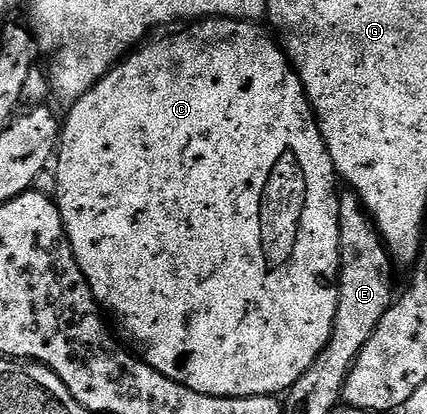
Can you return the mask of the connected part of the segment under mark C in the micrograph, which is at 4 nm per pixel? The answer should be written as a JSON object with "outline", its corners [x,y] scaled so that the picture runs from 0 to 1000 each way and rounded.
{"outline":[[[492,41],[445,58],[426,80],[405,80],[379,99],[351,97],[309,126],[283,140],[267,157],[262,171],[241,181],[213,220],[204,220],[183,244],[159,256],[162,285],[150,285],[138,348],[129,372],[129,408],[133,399],[133,466],[129,483],[133,507],[143,512],[143,527],[152,541],[152,556],[162,570],[162,585],[171,599],[176,626],[213,693],[218,717],[230,739],[258,768],[274,773],[283,792],[281,812],[307,836],[309,850],[328,860],[372,906],[438,935],[447,944],[466,944],[475,954],[496,959],[625,959],[632,954],[665,952],[696,923],[700,906],[738,877],[747,848],[766,838],[775,819],[775,800],[785,780],[785,742],[789,739],[789,674],[799,655],[799,609],[794,606],[794,430],[787,408],[775,394],[775,374],[761,360],[761,338],[742,304],[742,287],[733,280],[733,261],[714,227],[710,200],[698,191],[696,174],[679,157],[651,101],[628,77],[611,72],[609,58],[588,51],[539,51],[534,41]]]}

